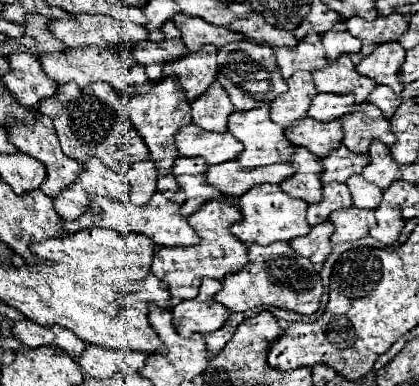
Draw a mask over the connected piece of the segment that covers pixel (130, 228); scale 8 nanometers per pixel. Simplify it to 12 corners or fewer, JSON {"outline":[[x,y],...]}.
{"outline":[[158,191],[154,203],[124,205],[94,197],[64,231],[104,227],[142,233],[160,247],[190,247],[200,237],[178,207]]}

